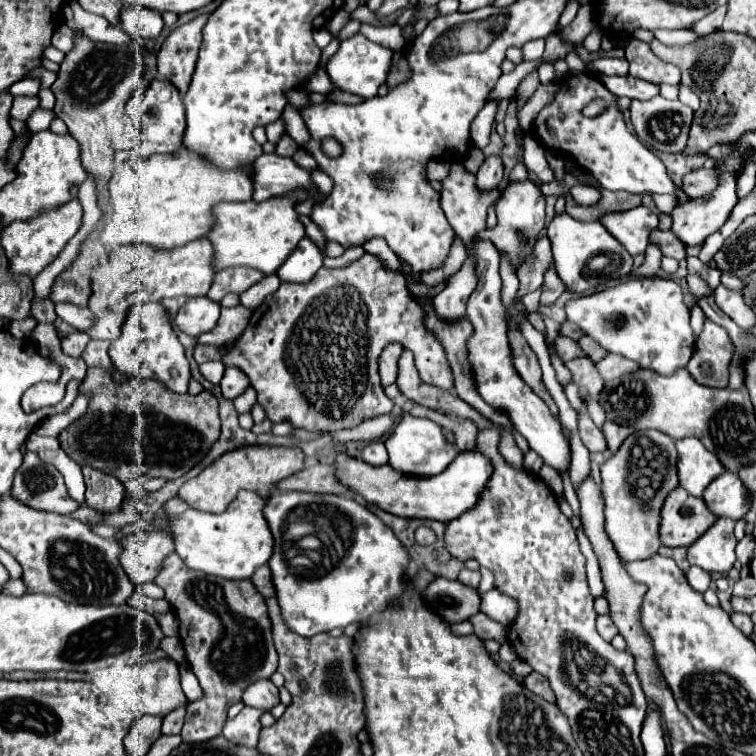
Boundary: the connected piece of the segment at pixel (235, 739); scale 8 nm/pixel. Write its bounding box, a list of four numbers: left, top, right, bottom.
[223,707,263,747]

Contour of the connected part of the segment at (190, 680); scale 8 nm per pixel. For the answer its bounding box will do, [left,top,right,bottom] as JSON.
[179,663,203,701]

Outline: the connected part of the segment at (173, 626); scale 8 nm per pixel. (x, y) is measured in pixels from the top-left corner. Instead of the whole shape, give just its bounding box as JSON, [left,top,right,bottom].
[155,611,179,635]

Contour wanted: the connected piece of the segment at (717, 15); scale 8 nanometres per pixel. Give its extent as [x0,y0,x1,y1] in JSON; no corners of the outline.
[689,7,725,35]

